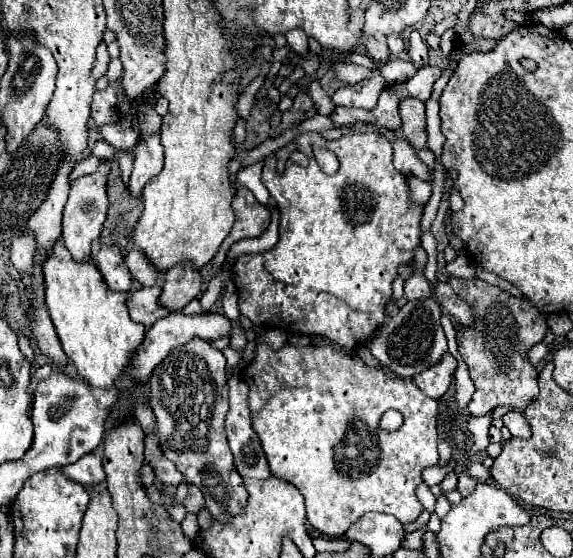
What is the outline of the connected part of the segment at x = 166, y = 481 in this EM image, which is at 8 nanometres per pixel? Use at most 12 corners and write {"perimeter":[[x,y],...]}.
{"perimeter":[[157,432],[145,436],[145,460],[165,486],[183,479],[161,454]]}

